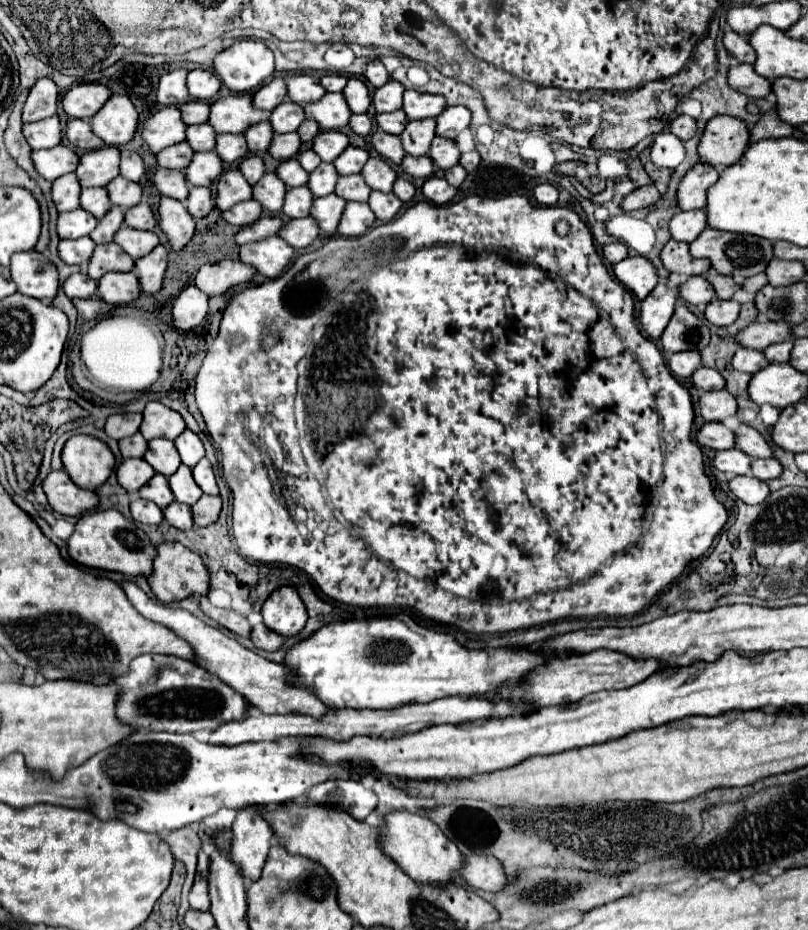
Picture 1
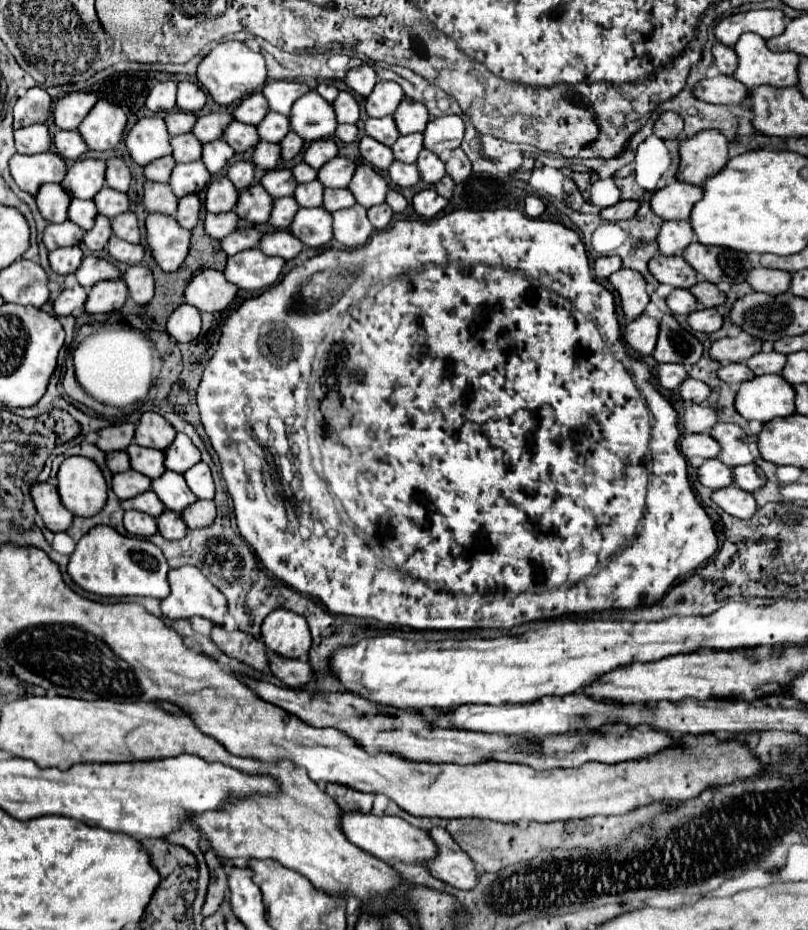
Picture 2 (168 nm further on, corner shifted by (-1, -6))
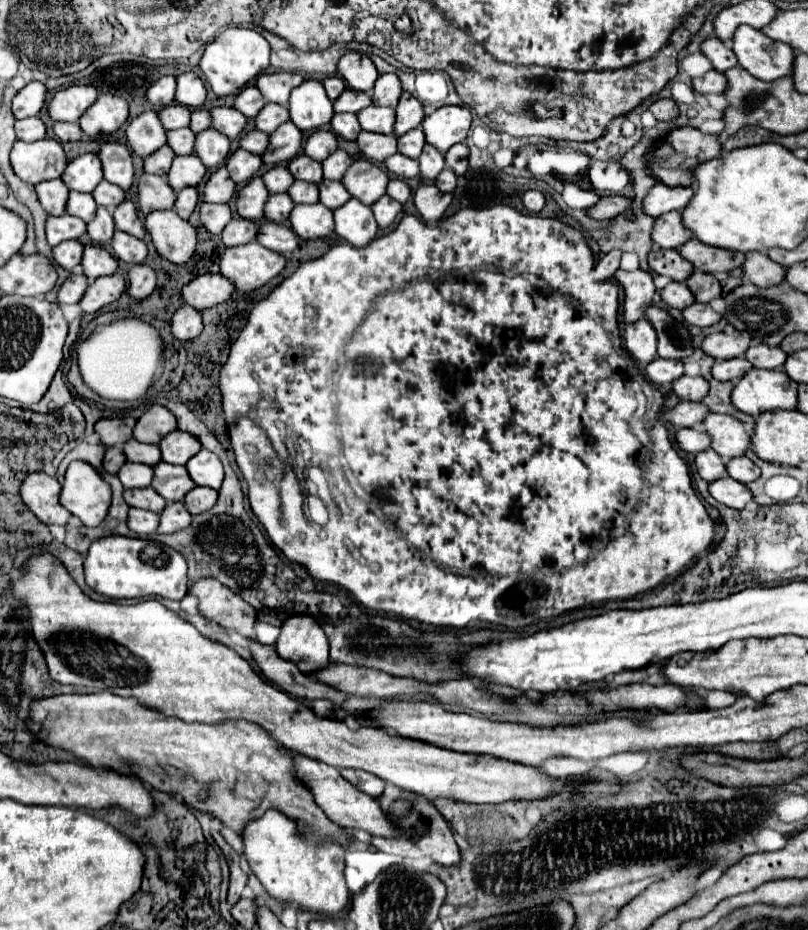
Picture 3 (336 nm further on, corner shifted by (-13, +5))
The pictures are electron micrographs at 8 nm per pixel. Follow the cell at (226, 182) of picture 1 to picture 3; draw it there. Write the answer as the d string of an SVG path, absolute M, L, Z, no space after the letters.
M220 166L204 186L204 202L220 202L226 204L234 196L234 182L228 176L228 170Z

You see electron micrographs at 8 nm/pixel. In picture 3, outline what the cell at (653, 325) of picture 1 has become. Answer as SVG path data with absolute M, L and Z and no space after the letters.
M638 320L624 328L624 348L642 364L648 364L656 358L656 334L650 322Z

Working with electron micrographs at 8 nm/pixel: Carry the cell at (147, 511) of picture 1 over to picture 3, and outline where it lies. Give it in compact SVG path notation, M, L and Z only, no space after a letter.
M130 508L128 512L128 528L130 532L138 534L138 536L148 536L156 530L158 526L158 514L152 514L148 510L138 510L138 508Z

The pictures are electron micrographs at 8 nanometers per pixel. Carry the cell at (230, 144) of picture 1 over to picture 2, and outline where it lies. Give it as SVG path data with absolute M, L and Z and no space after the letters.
M222 139L206 143L202 151L202 163L212 175L218 175L232 161L232 157L234 157L234 149L230 149L230 145L226 145L226 141Z

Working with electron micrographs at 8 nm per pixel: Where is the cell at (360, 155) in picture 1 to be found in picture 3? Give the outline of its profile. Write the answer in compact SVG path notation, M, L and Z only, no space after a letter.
M336 150L334 154L330 154L330 156L322 162L324 178L326 178L326 180L340 180L350 164L352 164L352 158L350 158L344 150Z

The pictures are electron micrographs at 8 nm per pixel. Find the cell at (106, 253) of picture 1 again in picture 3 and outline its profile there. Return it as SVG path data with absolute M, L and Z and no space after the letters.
M86 246L84 248L84 256L82 256L82 268L84 268L84 274L90 280L96 280L100 276L116 274L118 262L104 248L100 248L100 246Z

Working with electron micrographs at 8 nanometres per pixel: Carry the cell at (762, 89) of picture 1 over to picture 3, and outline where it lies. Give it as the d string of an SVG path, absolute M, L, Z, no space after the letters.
M708 70L704 76L694 78L692 86L698 94L722 94L726 90L726 78L724 74L716 72L716 70Z

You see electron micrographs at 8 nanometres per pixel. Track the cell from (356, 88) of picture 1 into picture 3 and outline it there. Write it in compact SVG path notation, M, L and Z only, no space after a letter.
M346 88L334 102L334 112L360 112L362 108L370 106L372 100L370 100L370 92L356 92L356 90L350 90Z

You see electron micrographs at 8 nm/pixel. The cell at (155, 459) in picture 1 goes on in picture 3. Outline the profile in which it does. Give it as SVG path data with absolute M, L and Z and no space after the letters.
M134 438L122 446L122 452L128 462L140 462L148 466L156 466L160 462L160 450L156 444L142 444Z

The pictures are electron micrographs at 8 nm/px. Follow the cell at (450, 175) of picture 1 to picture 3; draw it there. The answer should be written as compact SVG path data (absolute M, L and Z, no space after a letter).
M444 168L434 180L434 186L438 186L438 190L442 192L452 192L456 188L456 174L450 168Z

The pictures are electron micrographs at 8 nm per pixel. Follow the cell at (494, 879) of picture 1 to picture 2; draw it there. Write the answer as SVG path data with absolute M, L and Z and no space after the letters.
M432 829L430 837L438 845L438 857L428 861L428 869L434 877L456 889L474 889L478 885L478 869L474 861L464 853L446 829Z

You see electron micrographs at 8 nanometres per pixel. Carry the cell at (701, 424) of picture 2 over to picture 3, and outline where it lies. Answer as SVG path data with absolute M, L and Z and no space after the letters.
M678 402L674 408L664 410L660 420L668 426L672 424L674 428L692 428L694 424L700 424L706 414L708 408L702 402Z

